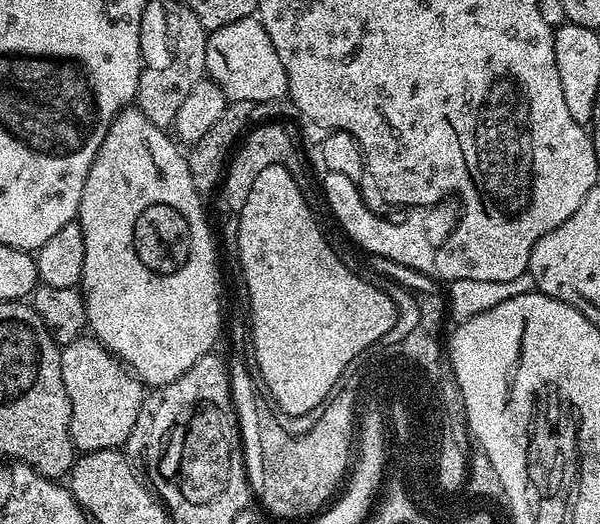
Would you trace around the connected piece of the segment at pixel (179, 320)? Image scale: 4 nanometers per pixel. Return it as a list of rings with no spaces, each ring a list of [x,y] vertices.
[[[126,107],[122,109],[119,113],[114,116],[114,119],[111,124],[109,124],[109,130],[107,135],[103,139],[103,143],[99,147],[99,151],[95,155],[95,159],[91,163],[91,167],[87,171],[87,179],[85,180],[85,186],[83,187],[83,195],[81,196],[81,208],[79,210],[79,224],[81,230],[83,231],[83,239],[85,240],[85,254],[83,255],[83,275],[81,276],[80,288],[83,290],[83,296],[85,299],[85,319],[88,325],[88,328],[91,330],[92,336],[96,340],[100,341],[110,353],[121,358],[122,362],[146,386],[156,387],[159,385],[166,385],[171,383],[175,379],[179,379],[179,375],[183,375],[190,367],[196,363],[200,357],[206,356],[210,352],[209,349],[217,341],[217,336],[221,333],[221,273],[217,270],[217,249],[213,246],[213,237],[209,234],[209,225],[205,222],[205,209],[203,206],[203,199],[195,191],[195,183],[191,179],[189,174],[189,162],[187,160],[186,154],[184,152],[180,153],[179,150],[173,146],[174,138],[170,136],[166,130],[155,127],[155,123],[151,123],[151,119],[147,119],[147,115],[143,115],[141,110],[136,107]]]

